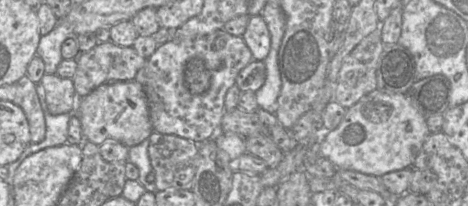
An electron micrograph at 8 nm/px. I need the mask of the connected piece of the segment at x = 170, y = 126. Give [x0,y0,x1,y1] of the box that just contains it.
[144,29,253,143]

